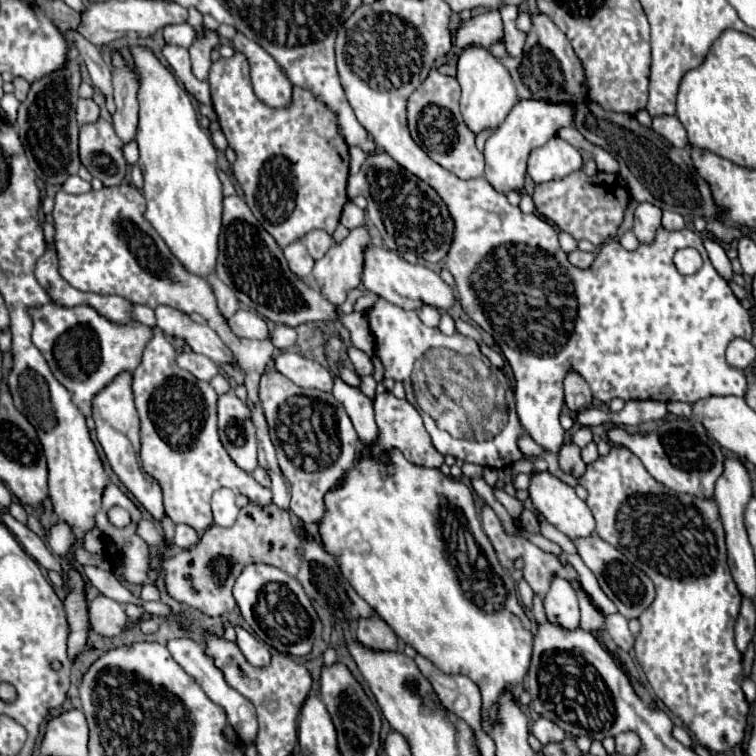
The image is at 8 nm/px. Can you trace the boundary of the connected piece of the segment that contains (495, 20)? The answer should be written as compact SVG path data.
M487 11L471 17L469 21L461 21L455 33L455 45L461 49L469 45L491 47L501 41L503 41L503 19L499 11Z

